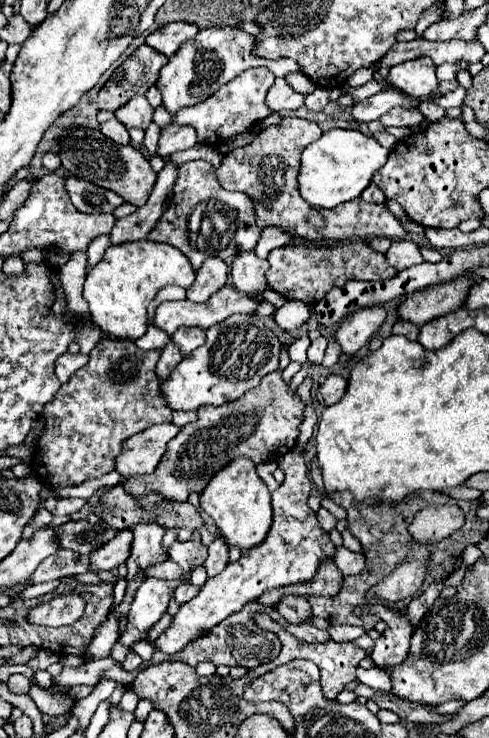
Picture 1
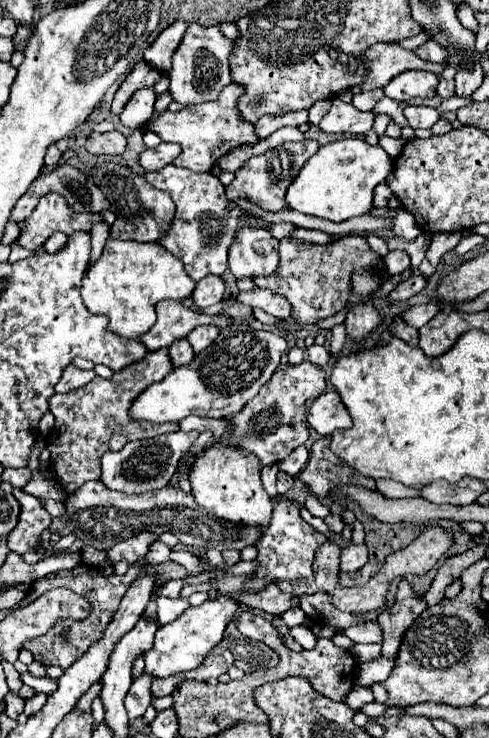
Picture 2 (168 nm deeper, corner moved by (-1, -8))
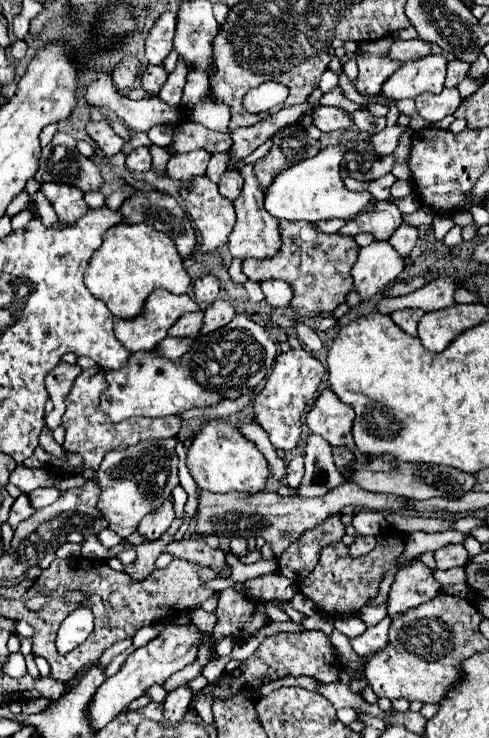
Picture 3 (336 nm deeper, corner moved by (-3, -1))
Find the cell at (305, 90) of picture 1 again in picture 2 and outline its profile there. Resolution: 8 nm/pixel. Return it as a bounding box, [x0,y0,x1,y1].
[151,83,259,173]

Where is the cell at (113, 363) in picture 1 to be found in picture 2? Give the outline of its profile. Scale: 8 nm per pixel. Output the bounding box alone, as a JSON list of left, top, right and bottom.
[47,349,179,495]

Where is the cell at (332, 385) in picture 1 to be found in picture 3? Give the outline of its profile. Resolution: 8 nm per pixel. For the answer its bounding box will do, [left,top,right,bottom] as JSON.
[305,388,355,450]

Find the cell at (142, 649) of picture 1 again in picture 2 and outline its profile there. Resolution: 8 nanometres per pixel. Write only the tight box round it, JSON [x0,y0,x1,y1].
[125,675,153,719]

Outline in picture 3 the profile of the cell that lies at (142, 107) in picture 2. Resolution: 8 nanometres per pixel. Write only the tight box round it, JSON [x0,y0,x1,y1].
[141,66,167,96]

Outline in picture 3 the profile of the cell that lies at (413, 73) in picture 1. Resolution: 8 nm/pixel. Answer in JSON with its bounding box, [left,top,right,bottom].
[383,54,447,100]

